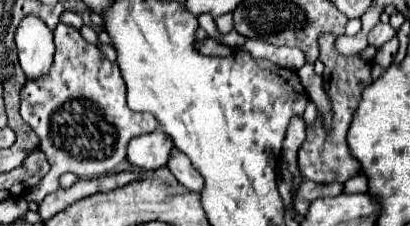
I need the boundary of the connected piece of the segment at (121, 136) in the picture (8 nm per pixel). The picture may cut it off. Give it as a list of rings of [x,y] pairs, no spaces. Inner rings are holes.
[[[59,23],[55,27],[55,59],[51,65],[51,71],[43,75],[43,79],[31,79],[21,89],[21,117],[31,129],[39,135],[41,143],[39,149],[47,155],[47,161],[51,165],[51,171],[33,187],[29,189],[23,199],[27,203],[41,203],[47,193],[53,193],[59,189],[59,177],[63,173],[75,173],[77,177],[97,177],[101,173],[107,173],[115,169],[119,161],[125,159],[127,143],[137,137],[145,135],[157,129],[157,121],[151,119],[149,113],[135,113],[127,107],[127,85],[123,83],[121,71],[115,63],[105,59],[101,49],[97,45],[87,43],[81,33],[65,23]]]

